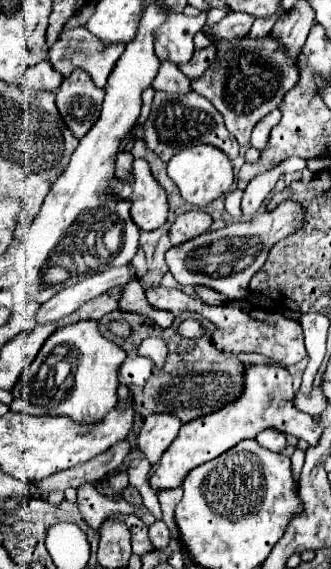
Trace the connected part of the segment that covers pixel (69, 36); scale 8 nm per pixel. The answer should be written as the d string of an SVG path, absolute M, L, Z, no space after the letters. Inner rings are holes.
M67 28L61 32L59 40L49 48L47 60L63 78L67 78L75 68L81 68L89 72L97 88L103 88L107 82L107 76L111 74L111 68L115 66L115 60L119 60L123 50L125 50L125 44L113 44L111 48L103 48L103 44L99 44L99 40L95 40L95 36L87 32L87 28Z

